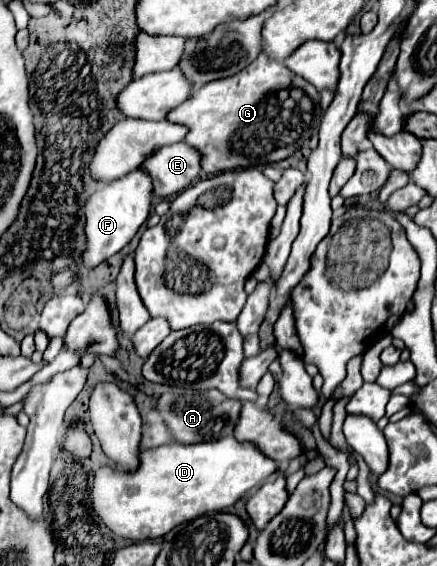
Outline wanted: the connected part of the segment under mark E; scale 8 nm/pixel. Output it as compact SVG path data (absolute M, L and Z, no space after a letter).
M184 143L166 145L150 155L140 169L150 175L152 193L156 197L174 197L198 179L200 153Z

